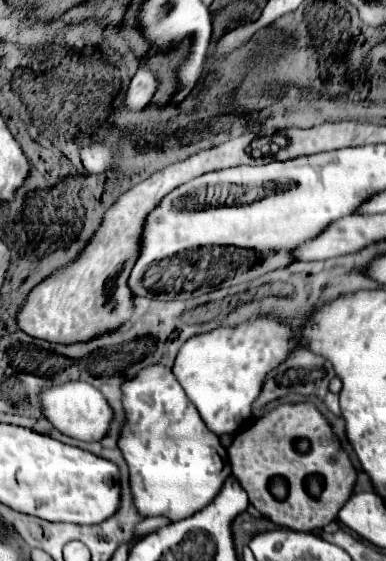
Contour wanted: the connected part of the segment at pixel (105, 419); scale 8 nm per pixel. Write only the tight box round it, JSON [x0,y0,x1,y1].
[42,381,114,441]

